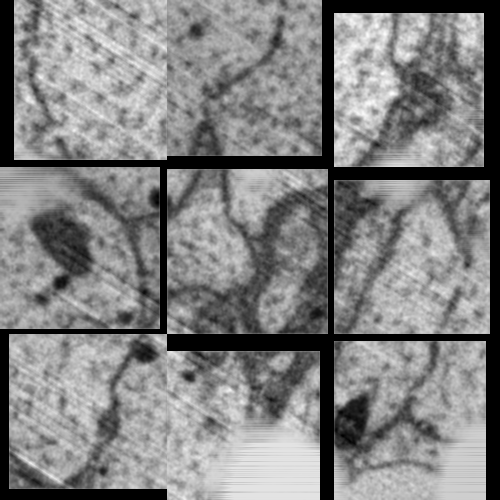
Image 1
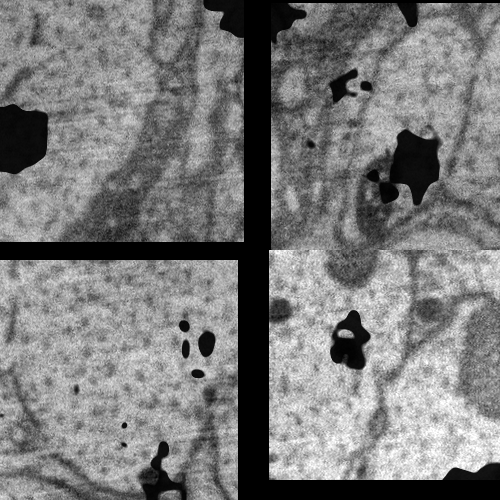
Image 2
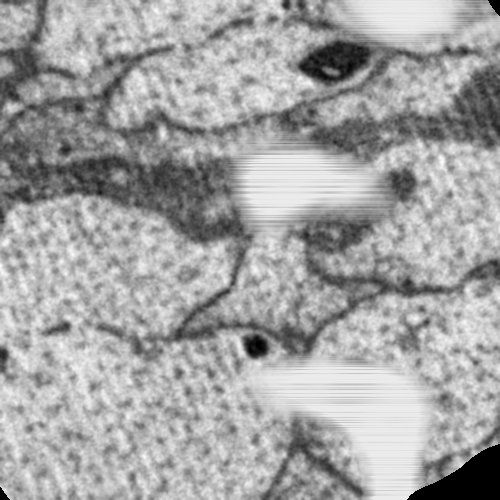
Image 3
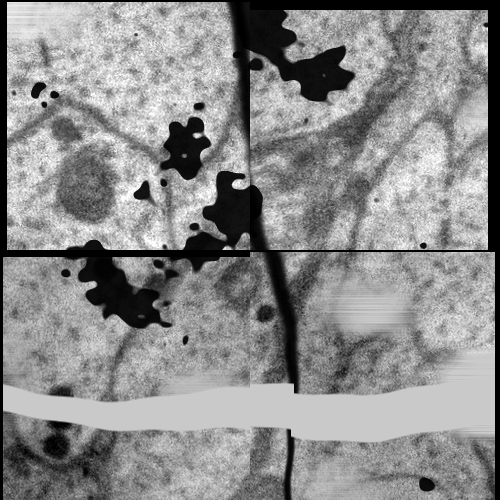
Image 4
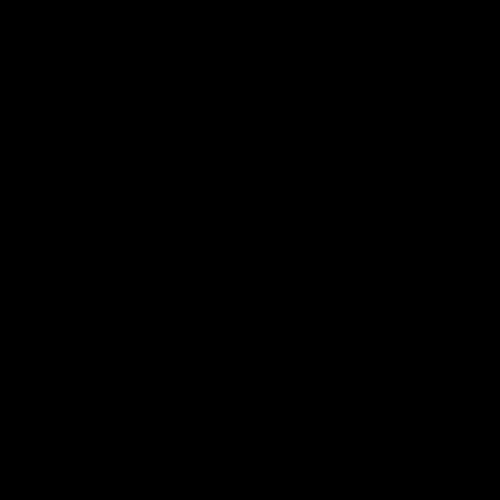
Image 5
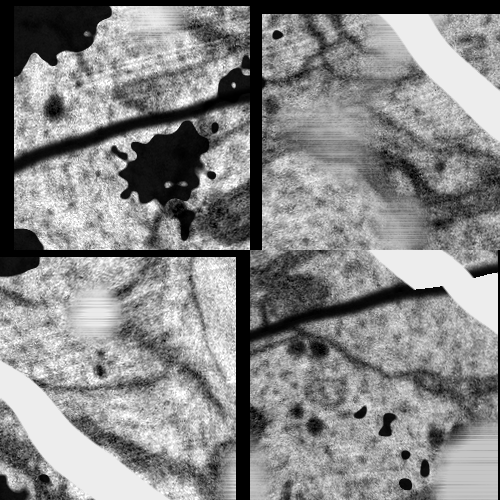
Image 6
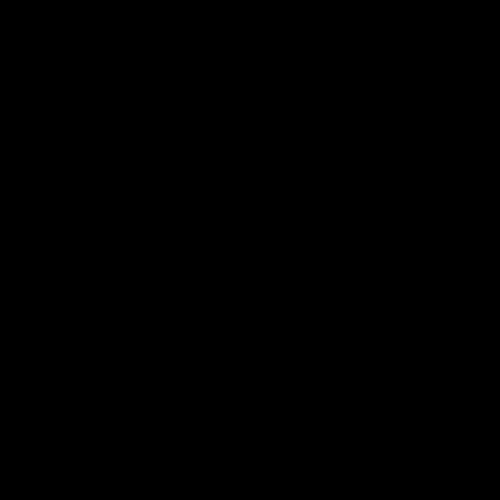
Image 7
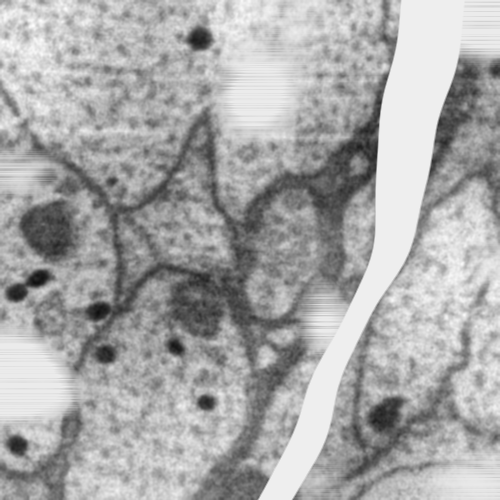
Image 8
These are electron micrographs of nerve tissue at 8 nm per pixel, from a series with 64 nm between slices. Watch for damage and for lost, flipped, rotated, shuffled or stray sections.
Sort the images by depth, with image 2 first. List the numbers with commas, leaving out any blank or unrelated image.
2, 3, 1, 8, 6, 4

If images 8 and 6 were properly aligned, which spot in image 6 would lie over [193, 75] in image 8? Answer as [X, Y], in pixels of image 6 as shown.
[89, 112]

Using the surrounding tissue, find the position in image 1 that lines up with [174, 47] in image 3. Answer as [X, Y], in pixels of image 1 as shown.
[451, 310]

